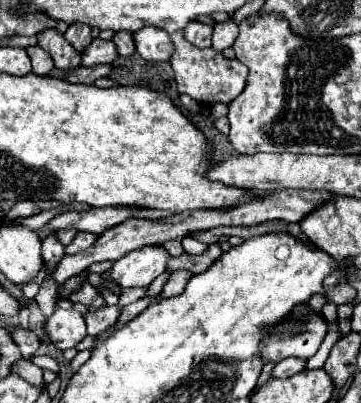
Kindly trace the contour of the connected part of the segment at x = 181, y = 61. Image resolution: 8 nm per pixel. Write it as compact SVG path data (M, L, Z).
M181 30L173 32L171 40L175 44L175 54L171 58L171 66L175 72L177 90L181 94L187 94L201 104L217 104L217 102L229 104L231 100L235 100L245 90L245 78L249 74L249 70L245 70L245 64L241 64L235 58L227 60L221 52L217 52L213 48L201 50L197 46L189 44Z

